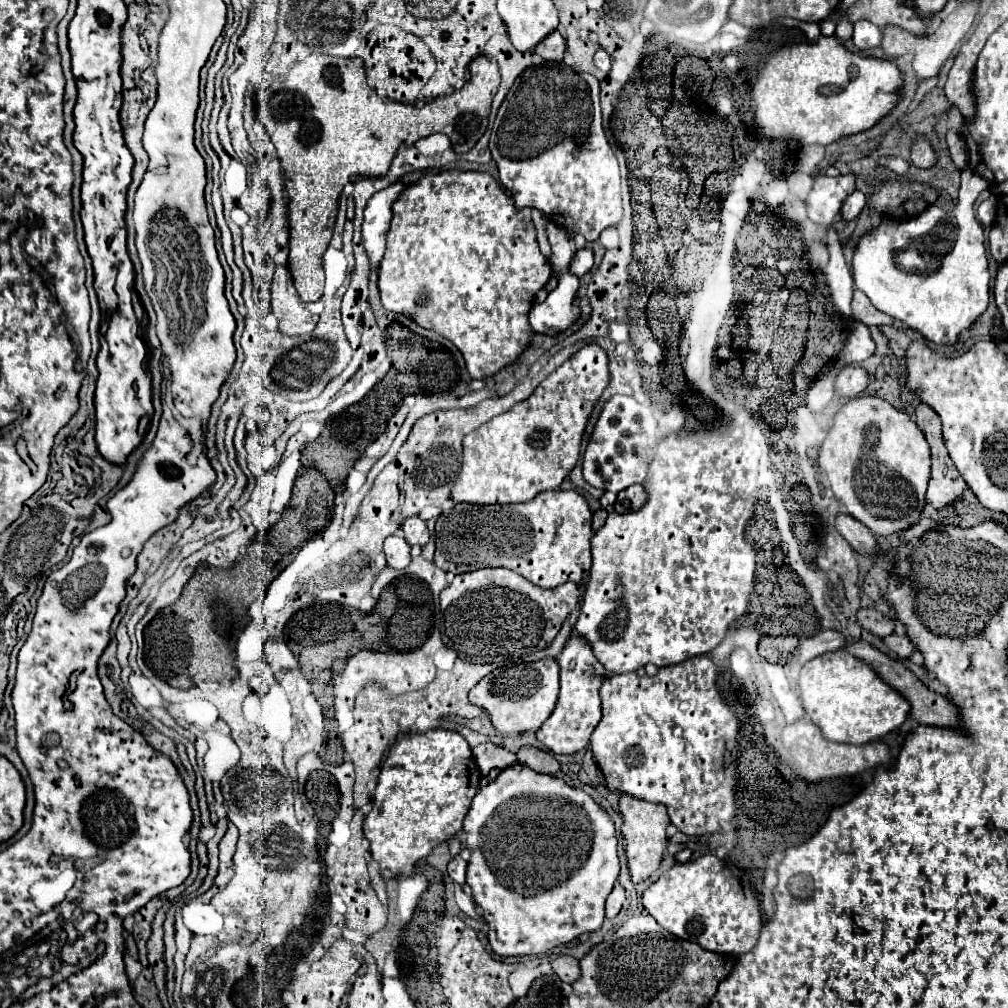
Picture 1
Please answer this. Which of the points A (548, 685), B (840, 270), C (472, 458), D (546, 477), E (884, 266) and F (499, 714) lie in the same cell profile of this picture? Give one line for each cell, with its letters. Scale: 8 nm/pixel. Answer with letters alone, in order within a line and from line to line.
A F
B
C D
E

